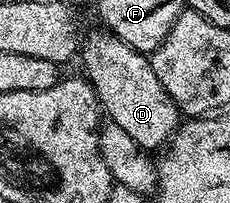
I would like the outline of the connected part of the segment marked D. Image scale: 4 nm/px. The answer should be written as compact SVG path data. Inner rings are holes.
M108 33L93 35L89 40L82 42L79 47L79 59L85 62L84 78L89 80L89 84L97 90L97 101L101 105L101 110L107 116L108 122L119 125L119 129L124 129L129 136L135 137L135 141L140 147L144 147L146 152L153 153L153 150L164 148L172 140L173 135L182 122L182 112L178 111L177 103L163 89L159 77L155 77L155 69L151 69L149 55L131 49L119 37Z

